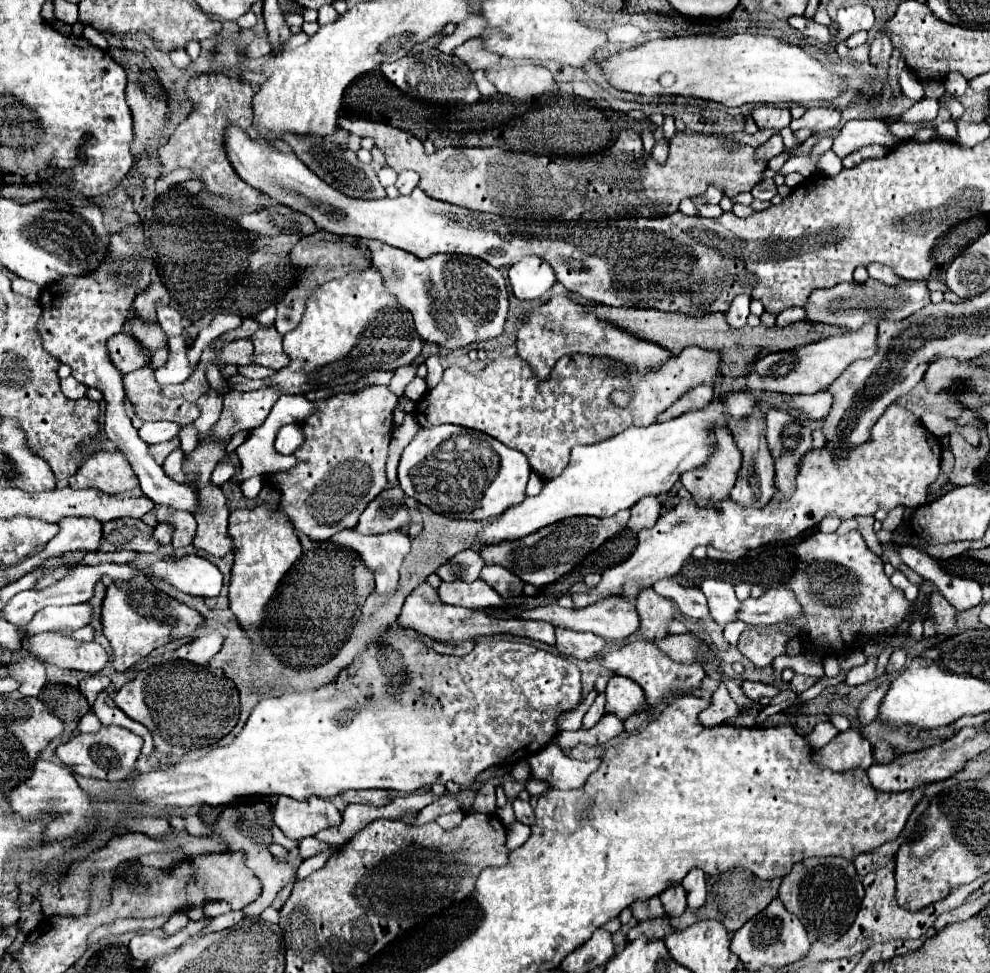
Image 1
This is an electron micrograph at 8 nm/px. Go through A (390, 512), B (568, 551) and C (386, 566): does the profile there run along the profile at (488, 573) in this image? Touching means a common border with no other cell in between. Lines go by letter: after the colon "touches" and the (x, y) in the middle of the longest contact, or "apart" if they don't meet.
A: apart
B: touches (509, 570)
C: apart

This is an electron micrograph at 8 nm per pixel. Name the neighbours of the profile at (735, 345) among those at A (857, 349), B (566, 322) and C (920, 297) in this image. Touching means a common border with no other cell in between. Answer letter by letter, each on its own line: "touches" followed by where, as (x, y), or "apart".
A: touches (794, 348)
B: touches (626, 331)
C: touches (821, 322)

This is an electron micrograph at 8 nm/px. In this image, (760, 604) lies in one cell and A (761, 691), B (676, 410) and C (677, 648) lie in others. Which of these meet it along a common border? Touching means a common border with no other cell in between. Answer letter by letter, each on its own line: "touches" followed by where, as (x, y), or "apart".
A: apart
B: apart
C: apart

